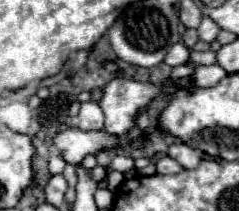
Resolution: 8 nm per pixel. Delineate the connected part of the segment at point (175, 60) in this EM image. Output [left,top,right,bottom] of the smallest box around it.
[164,43,190,67]

